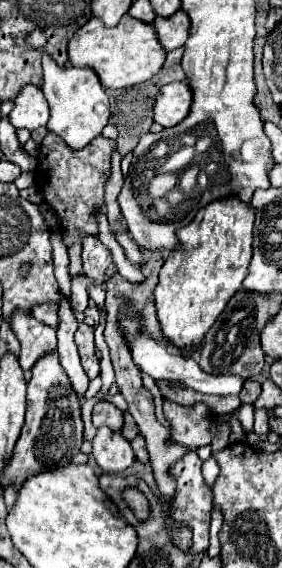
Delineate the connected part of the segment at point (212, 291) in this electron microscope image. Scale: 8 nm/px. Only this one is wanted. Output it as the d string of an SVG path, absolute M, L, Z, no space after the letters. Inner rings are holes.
M227 196L209 202L185 228L177 230L179 246L165 258L153 294L165 338L185 356L191 354L193 344L203 340L229 298L241 288L253 256L253 224L255 210L251 204Z

